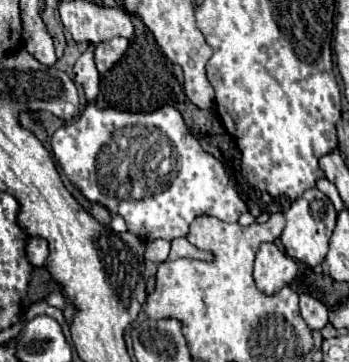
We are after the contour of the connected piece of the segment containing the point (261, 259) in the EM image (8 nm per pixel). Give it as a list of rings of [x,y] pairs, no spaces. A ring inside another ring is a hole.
[[[262,243],[254,261],[254,281],[264,295],[274,295],[290,285],[296,277],[298,265],[292,257],[278,251],[274,243]]]

